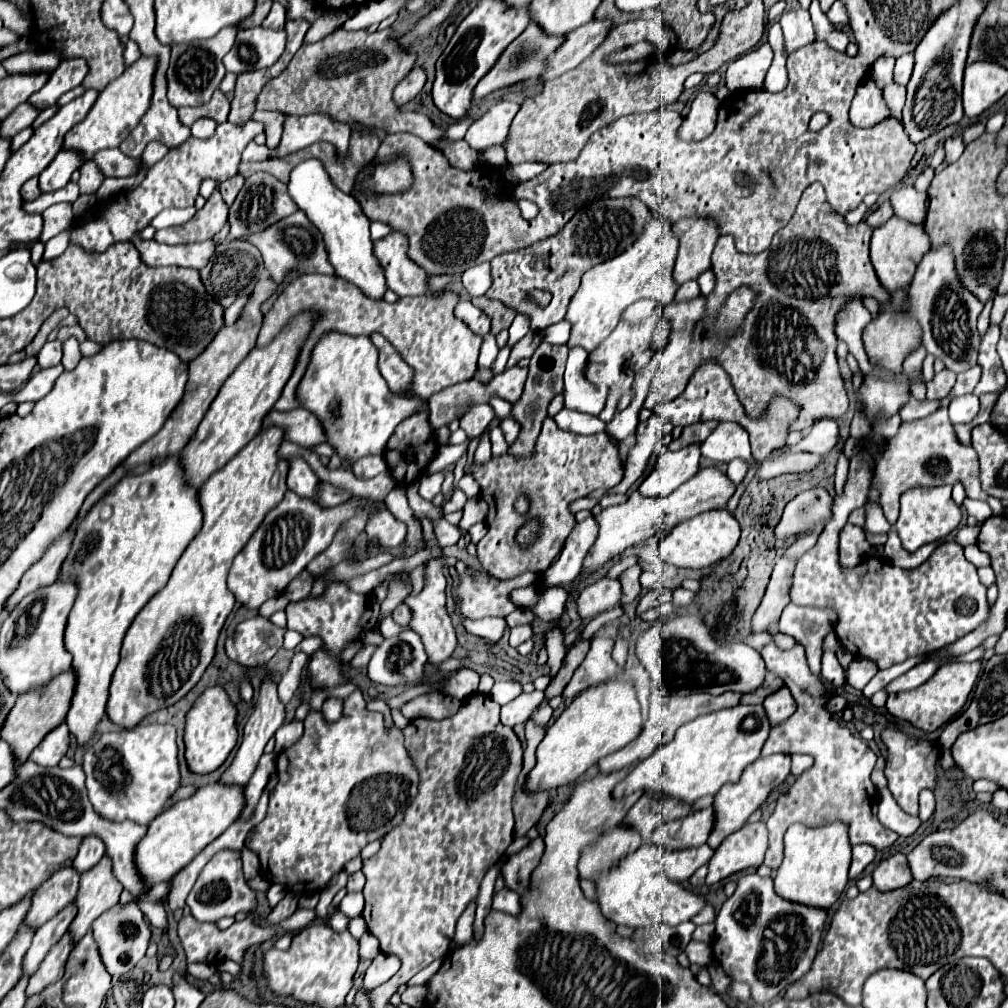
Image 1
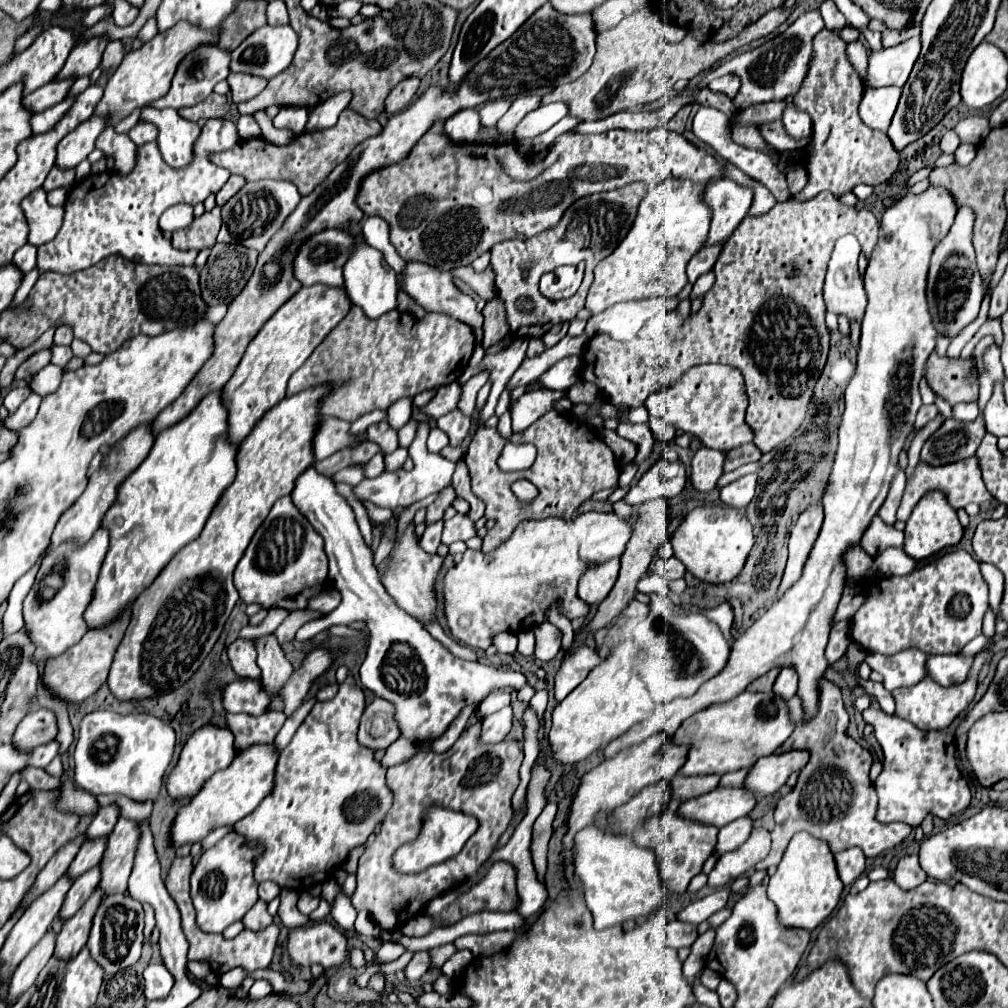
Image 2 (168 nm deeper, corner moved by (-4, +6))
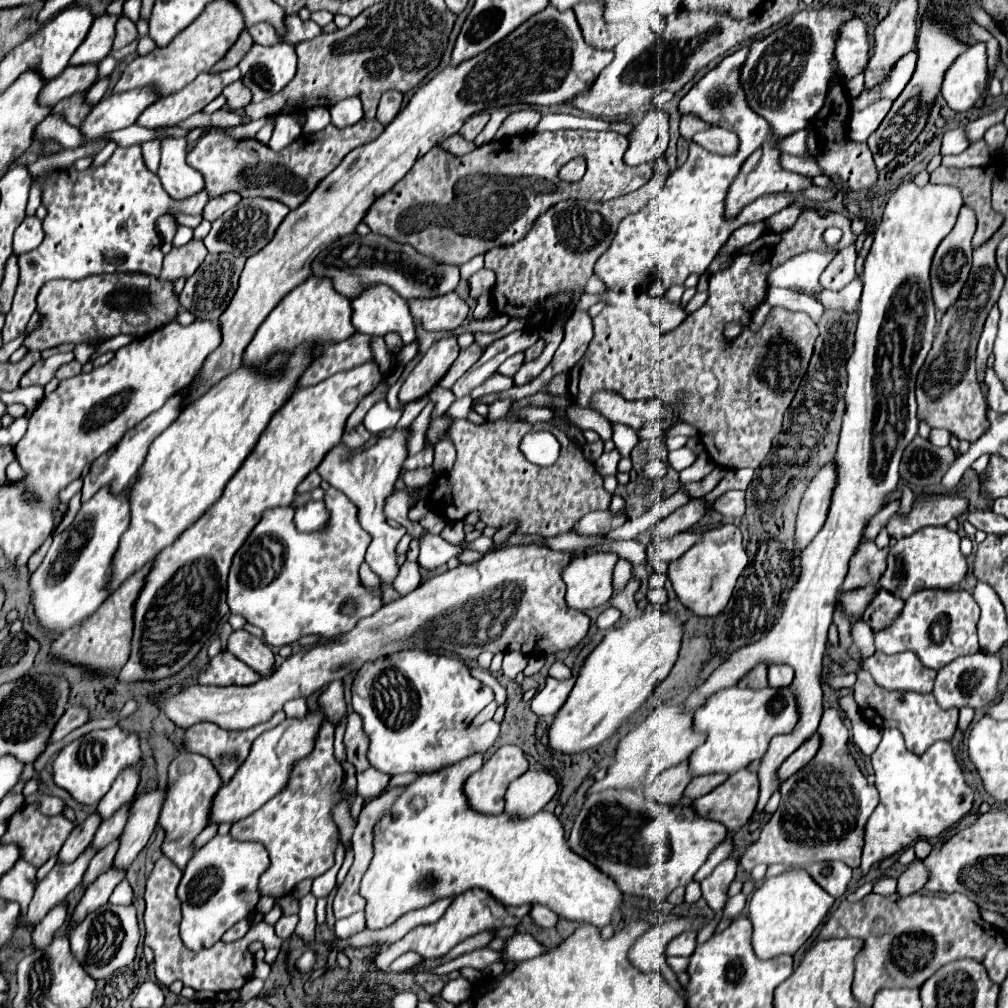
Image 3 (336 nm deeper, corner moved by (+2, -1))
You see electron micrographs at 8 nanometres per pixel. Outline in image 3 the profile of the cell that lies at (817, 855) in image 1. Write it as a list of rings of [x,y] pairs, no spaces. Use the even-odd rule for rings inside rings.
[[[789,872],[775,878],[767,878],[753,894],[749,902],[749,920],[753,924],[751,946],[759,960],[775,956],[793,956],[823,922],[831,910],[835,898],[829,896],[819,884],[813,884],[805,872]]]

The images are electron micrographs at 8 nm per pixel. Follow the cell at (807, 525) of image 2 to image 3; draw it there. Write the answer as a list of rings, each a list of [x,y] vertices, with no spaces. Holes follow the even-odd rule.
[[[829,460],[811,480],[797,514],[797,530],[795,530],[795,548],[803,550],[815,534],[823,528],[833,490],[837,486],[837,470],[835,460]]]

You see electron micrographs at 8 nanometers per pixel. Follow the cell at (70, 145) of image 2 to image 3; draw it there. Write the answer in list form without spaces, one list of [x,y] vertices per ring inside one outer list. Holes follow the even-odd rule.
[[[153,86],[135,88],[121,94],[109,94],[97,104],[97,108],[93,108],[81,132],[85,138],[93,140],[103,134],[133,126],[143,110],[147,110],[157,100],[161,100],[161,94]]]

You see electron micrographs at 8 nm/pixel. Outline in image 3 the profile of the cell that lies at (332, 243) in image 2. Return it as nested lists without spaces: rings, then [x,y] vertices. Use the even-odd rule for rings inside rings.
[[[355,232],[351,236],[343,236],[341,240],[325,248],[325,252],[321,252],[321,256],[313,262],[313,274],[329,276],[335,284],[335,290],[347,296],[349,300],[355,300],[369,286],[377,284],[389,286],[405,300],[443,296],[453,292],[459,284],[459,266],[435,262],[433,258],[419,254],[413,246],[395,242],[387,236],[379,234],[359,236]]]

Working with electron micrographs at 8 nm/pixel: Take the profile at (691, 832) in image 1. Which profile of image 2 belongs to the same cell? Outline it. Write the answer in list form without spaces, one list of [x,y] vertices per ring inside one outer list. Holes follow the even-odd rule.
[[[713,789],[703,797],[681,803],[677,813],[685,819],[699,821],[703,825],[723,827],[739,817],[745,817],[755,807],[755,795],[747,789]]]

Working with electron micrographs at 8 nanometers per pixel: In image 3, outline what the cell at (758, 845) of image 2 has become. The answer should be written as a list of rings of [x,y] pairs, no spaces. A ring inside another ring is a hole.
[[[727,858],[725,862],[721,862],[703,882],[701,882],[701,892],[705,902],[709,904],[709,908],[713,910],[715,916],[721,916],[725,902],[727,902],[727,890],[729,884],[735,878],[737,872],[737,860],[735,858]]]

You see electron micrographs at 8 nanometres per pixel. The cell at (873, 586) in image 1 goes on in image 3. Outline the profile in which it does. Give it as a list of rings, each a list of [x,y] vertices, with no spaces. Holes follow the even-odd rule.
[[[965,590],[917,592],[917,596],[911,596],[905,602],[903,614],[895,620],[895,624],[875,634],[875,646],[879,652],[885,652],[885,654],[897,654],[897,652],[911,650],[919,656],[923,666],[931,670],[939,670],[945,664],[953,662],[955,658],[975,654],[979,650],[977,620],[979,620],[979,606],[973,600],[973,596]],[[959,630],[965,632],[965,642],[961,646],[953,644],[953,636]]]

